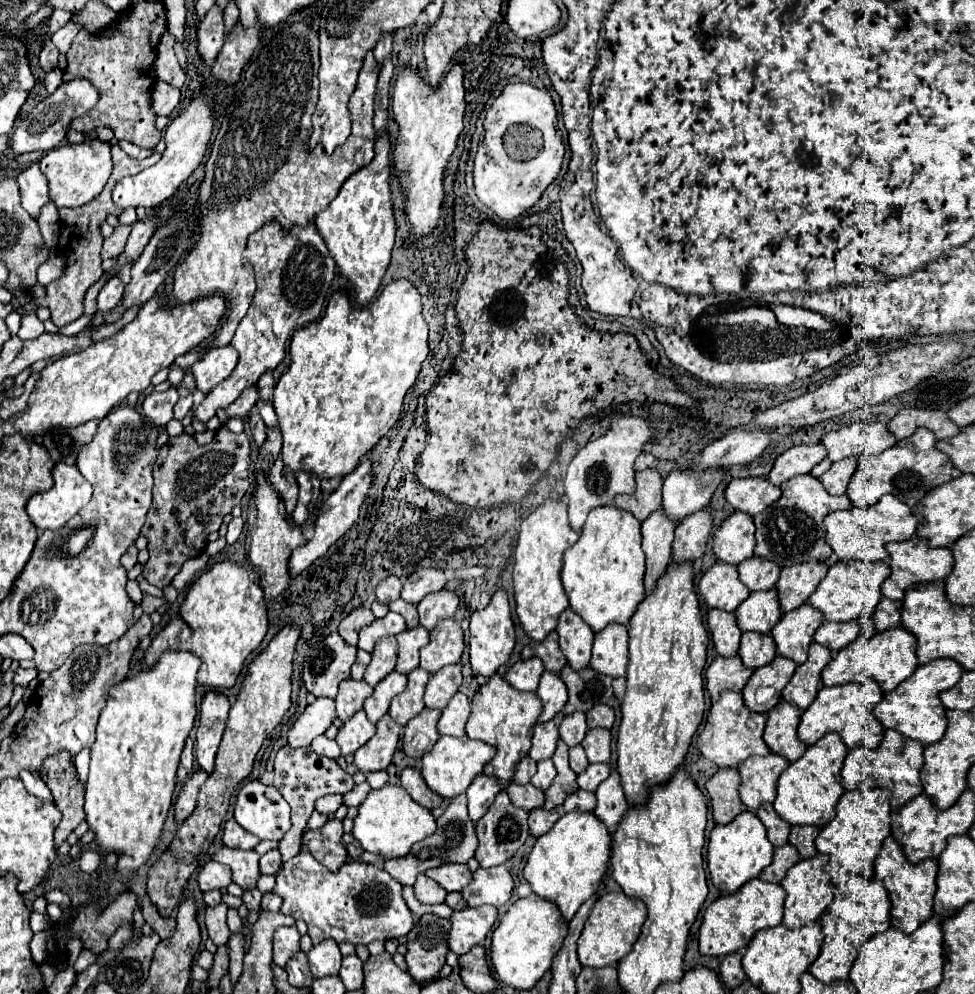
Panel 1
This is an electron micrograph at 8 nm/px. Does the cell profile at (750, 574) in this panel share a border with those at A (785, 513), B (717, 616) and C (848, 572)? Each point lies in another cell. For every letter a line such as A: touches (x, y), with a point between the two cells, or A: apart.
A: touches (768, 559)
B: apart
C: apart

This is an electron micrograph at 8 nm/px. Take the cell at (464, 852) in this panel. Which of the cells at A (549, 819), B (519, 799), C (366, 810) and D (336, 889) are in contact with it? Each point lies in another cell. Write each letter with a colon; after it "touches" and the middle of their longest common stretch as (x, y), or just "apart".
A: apart
B: apart
C: touches (415, 843)
D: touches (391, 875)

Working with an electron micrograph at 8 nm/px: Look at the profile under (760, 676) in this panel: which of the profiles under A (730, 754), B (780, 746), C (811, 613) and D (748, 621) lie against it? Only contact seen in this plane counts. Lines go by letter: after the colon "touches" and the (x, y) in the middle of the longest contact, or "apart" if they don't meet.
A: touches (748, 708)
B: touches (773, 707)
C: touches (788, 659)
D: apart

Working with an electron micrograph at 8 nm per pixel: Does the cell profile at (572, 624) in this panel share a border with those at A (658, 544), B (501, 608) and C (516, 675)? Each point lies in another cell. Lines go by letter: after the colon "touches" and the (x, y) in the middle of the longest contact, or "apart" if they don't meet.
A: apart
B: apart
C: apart

